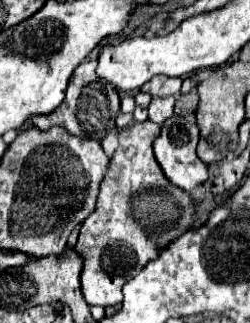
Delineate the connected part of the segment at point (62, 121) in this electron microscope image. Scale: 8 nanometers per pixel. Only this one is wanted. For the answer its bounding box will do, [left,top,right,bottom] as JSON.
[32,61,120,141]

